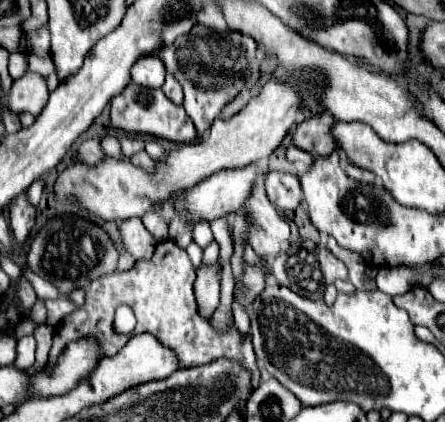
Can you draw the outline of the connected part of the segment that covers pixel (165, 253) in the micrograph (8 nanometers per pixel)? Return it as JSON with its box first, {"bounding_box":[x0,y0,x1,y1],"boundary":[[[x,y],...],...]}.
{"bounding_box":[50,239,260,387],"boundary":[[[164,239],[156,243],[156,251],[152,259],[146,259],[146,261],[148,263],[136,263],[130,271],[124,271],[124,273],[104,275],[86,287],[84,305],[76,313],[70,313],[68,317],[64,317],[64,321],[54,333],[50,361],[54,361],[62,353],[68,341],[80,339],[84,335],[98,337],[102,343],[106,343],[104,347],[106,357],[116,355],[126,345],[130,335],[118,333],[114,329],[114,311],[120,303],[128,303],[134,309],[138,319],[134,333],[144,333],[144,331],[154,333],[162,345],[178,353],[182,369],[204,365],[218,357],[228,357],[228,359],[240,361],[248,371],[252,371],[252,387],[256,387],[260,379],[260,371],[256,367],[250,335],[240,333],[234,323],[228,323],[226,331],[216,331],[212,327],[212,319],[206,319],[198,313],[198,305],[194,297],[196,269],[188,253],[182,247],[178,247],[172,239]]]}

